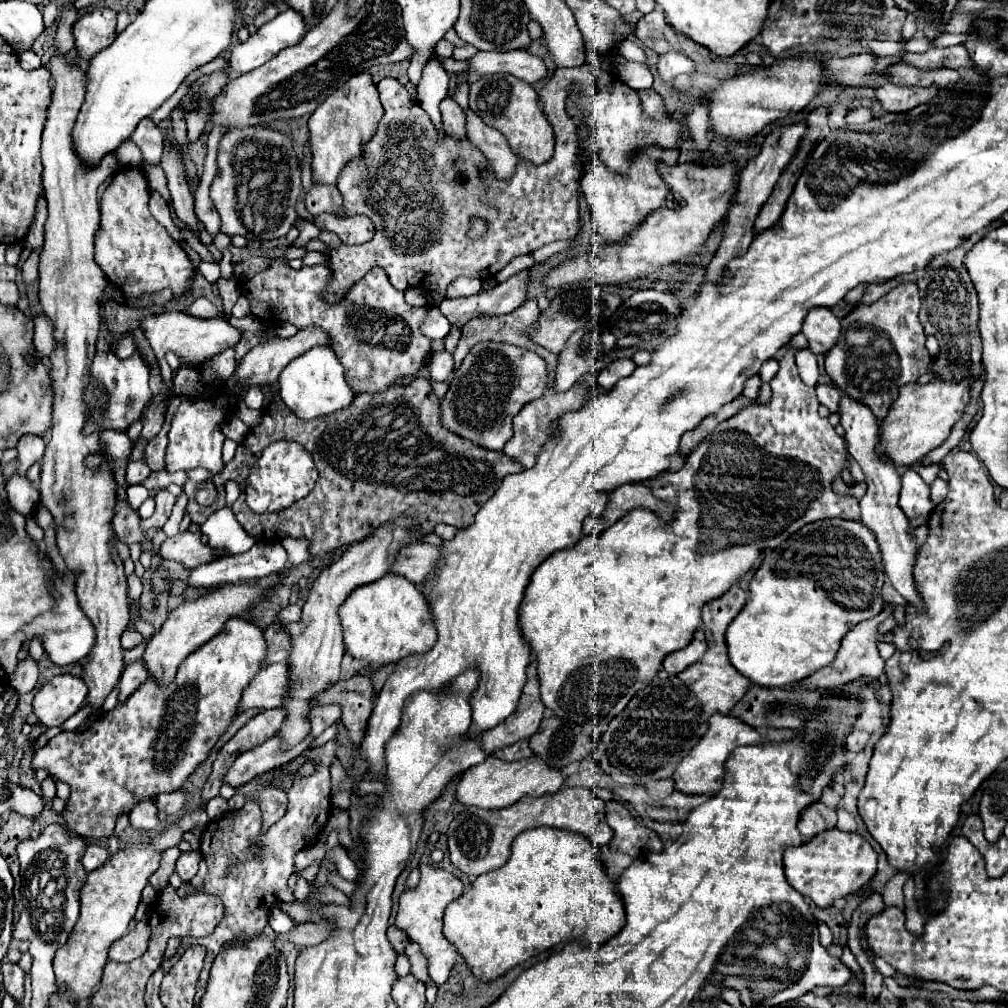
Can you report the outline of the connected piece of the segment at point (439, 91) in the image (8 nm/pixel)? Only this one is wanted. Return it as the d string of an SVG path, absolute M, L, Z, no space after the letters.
M431 58L421 74L417 84L417 102L429 114L437 130L441 130L441 112L439 102L449 94L449 74L445 72L439 58Z

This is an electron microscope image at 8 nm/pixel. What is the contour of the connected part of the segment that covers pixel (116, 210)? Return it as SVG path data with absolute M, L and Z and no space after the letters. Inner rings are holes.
M121 168L101 198L101 226L95 234L95 262L125 298L137 300L145 292L155 294L169 288L175 298L191 290L195 266L187 252L149 212L147 176L139 168Z

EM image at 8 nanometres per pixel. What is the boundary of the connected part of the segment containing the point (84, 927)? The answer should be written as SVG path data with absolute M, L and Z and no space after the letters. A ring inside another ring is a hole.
M185 812L175 826L163 828L151 842L131 844L119 850L105 866L89 872L81 888L81 916L75 924L75 932L71 934L71 940L59 948L53 960L57 980L69 988L69 1002L87 1000L93 994L93 988L101 980L109 946L127 934L127 926L133 920L137 904L141 900L141 890L147 886L149 876L159 868L161 854L167 848L177 846L183 840L185 832L205 828L207 822L209 818L205 812Z

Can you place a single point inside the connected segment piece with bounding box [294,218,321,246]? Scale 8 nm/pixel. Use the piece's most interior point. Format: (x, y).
(308, 230)

